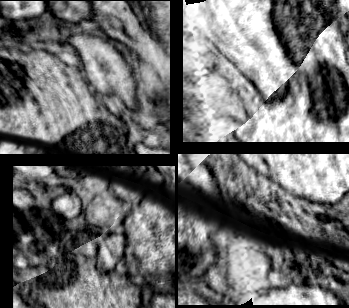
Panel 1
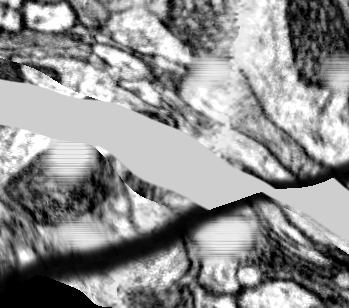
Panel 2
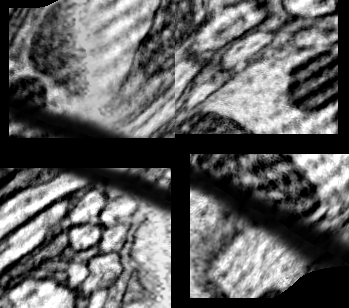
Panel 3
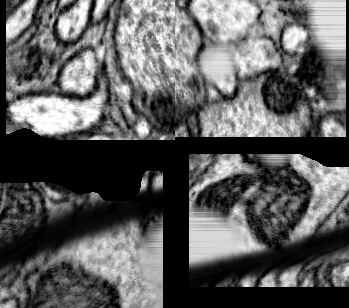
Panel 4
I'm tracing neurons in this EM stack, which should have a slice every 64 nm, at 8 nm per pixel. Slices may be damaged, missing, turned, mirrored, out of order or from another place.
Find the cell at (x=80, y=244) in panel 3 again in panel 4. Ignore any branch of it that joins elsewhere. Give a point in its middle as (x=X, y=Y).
(x=70, y=26)

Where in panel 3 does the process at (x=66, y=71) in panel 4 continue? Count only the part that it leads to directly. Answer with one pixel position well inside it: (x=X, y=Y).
(x=104, y=270)

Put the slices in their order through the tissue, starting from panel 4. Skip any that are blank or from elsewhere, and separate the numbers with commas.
4, 1, 2, 3

